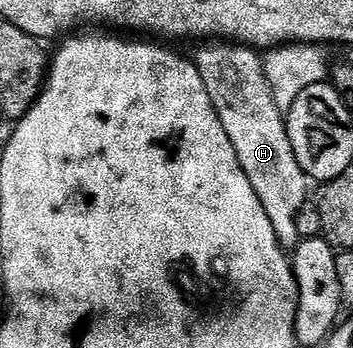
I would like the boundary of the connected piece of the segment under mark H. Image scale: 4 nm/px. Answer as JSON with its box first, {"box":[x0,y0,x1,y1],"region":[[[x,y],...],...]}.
{"box":[192,40,312,248],"region":[[[206,40],[199,46],[202,47],[192,54],[192,61],[200,72],[200,80],[204,80],[204,88],[208,88],[208,100],[212,100],[220,124],[224,124],[232,148],[236,148],[236,160],[240,160],[252,192],[272,223],[272,232],[283,248],[293,248],[300,241],[296,216],[300,216],[300,208],[311,197],[312,186],[310,190],[306,170],[298,163],[294,142],[282,119],[284,112],[276,108],[276,100],[268,88],[262,54],[255,47],[225,40]]]}

